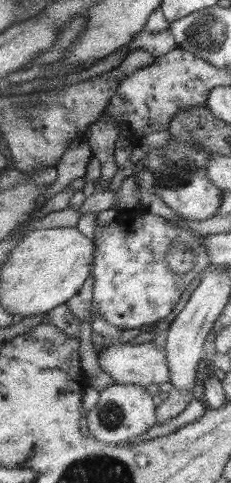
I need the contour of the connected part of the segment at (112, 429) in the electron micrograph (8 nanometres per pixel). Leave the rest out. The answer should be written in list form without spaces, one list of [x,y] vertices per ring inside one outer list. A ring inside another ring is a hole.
[[[116,383],[107,387],[101,394],[100,402],[88,414],[88,429],[102,444],[123,445],[129,439],[145,435],[153,425],[157,425],[157,402],[153,401],[153,395],[143,385]]]

